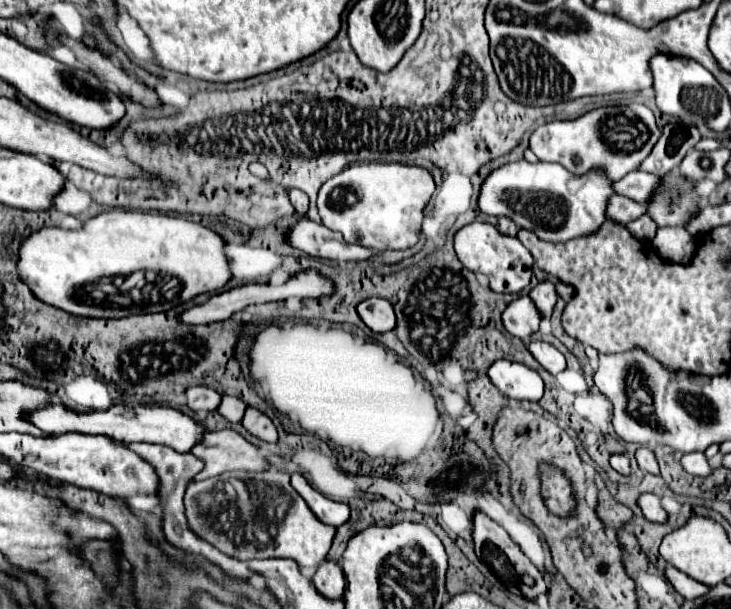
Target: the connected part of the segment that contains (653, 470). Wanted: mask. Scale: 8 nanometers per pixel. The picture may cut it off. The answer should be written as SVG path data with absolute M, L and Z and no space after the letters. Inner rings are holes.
M638 448L638 452L636 452L636 462L638 462L640 470L644 470L644 472L648 472L648 474L659 475L658 460L656 460L656 456L654 456L652 450L648 450L648 448Z

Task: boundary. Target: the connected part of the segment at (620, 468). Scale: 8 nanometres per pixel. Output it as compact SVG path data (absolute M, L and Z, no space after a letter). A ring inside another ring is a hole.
M612 454L610 456L610 464L616 472L620 474L630 474L630 460L626 454Z

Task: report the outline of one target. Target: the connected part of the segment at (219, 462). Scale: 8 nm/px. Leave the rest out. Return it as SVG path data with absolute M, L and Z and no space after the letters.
M234 430L206 432L202 440L190 450L190 454L204 462L204 468L200 474L194 476L194 482L214 478L232 470L258 472L270 468L258 448L246 442Z

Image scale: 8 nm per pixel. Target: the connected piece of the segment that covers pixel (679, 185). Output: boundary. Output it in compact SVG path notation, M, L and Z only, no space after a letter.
M668 172L660 178L658 190L646 202L646 214L656 222L658 228L664 226L686 226L700 210L700 196L694 182L680 176L678 172Z

